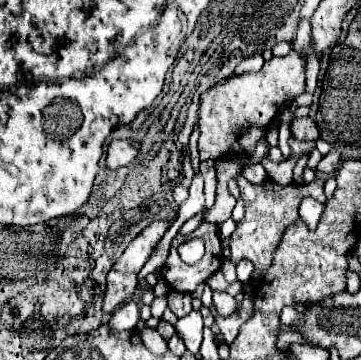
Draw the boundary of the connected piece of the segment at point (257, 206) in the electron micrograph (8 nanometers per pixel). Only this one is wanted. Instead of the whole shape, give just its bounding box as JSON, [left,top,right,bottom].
[216,158,308,280]

